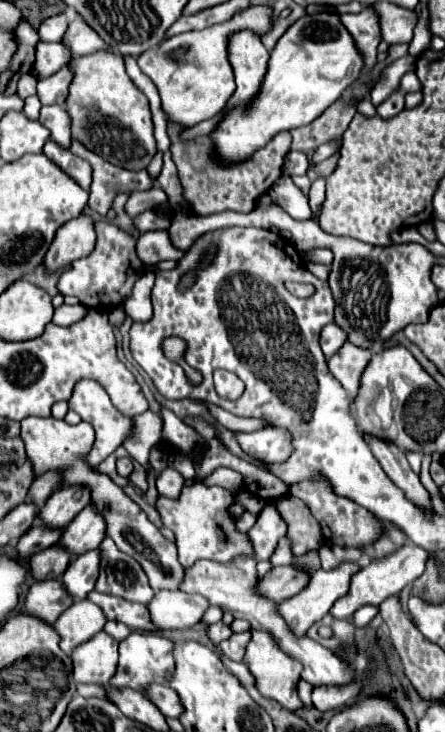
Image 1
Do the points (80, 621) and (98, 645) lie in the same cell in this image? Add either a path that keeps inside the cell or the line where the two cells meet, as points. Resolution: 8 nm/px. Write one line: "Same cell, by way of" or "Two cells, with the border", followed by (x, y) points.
Two cells, with the border (70, 655), (77, 646), (103, 631)

